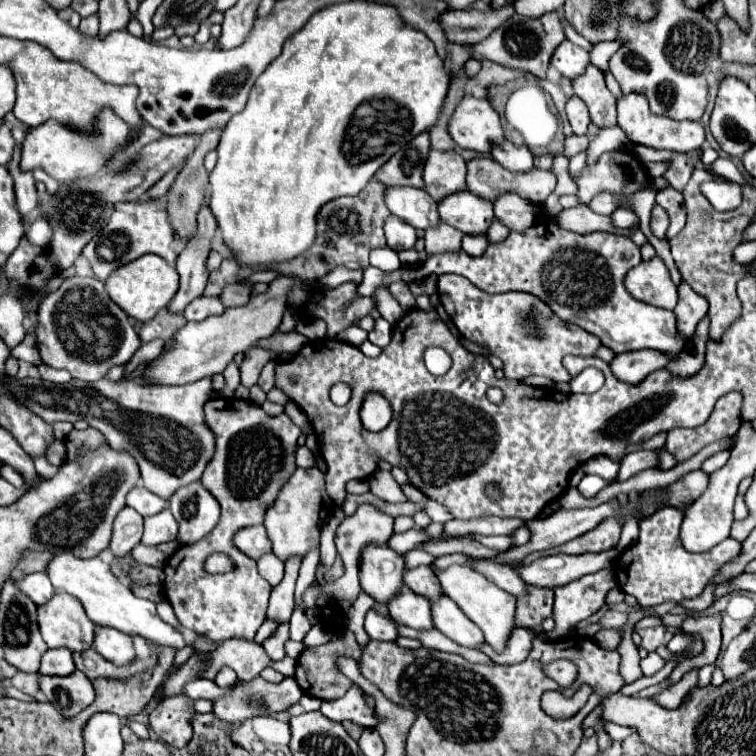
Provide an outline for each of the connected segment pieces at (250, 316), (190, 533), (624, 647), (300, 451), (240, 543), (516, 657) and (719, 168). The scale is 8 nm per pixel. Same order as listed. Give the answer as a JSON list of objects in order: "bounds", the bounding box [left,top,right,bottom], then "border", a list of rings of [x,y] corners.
[{"bounds":[143,276,295,384],"border":[[[281,276],[269,284],[267,294],[253,294],[245,306],[227,308],[221,316],[209,316],[205,322],[187,322],[169,338],[171,348],[149,364],[143,374],[145,384],[189,384],[221,374],[237,352],[245,352],[257,340],[269,338],[273,332],[277,332],[287,308],[287,292],[295,282],[295,278]]]},{"bounds":[169,480,219,544],"border":[[[201,480],[179,488],[169,498],[169,510],[179,524],[179,544],[193,544],[201,540],[201,536],[205,536],[205,532],[217,524],[219,516],[215,496],[201,484]]]},{"bounds":[617,624,643,684],"border":[[[625,624],[619,628],[621,632],[621,642],[617,646],[617,652],[621,654],[621,676],[625,678],[627,684],[639,680],[643,674],[641,674],[641,668],[639,668],[639,650],[637,646],[633,644],[631,640],[631,634],[633,634],[633,626],[631,624]]]},{"bounds":[297,446,315,468],"border":[[[307,446],[297,448],[297,466],[299,468],[313,468],[315,466],[315,456]]]},{"bounds":[233,524,271,560],"border":[[[263,524],[245,526],[245,528],[237,530],[237,534],[233,536],[233,544],[235,544],[243,554],[247,554],[247,556],[253,558],[253,560],[257,560],[257,558],[261,558],[263,554],[271,552],[271,540],[269,540],[269,536],[267,536]]]},{"bounds":[479,628,537,664],"border":[[[517,628],[511,632],[511,636],[507,640],[509,644],[507,644],[507,648],[503,648],[503,652],[495,652],[489,644],[483,644],[479,650],[497,664],[517,664],[517,662],[525,660],[525,656],[529,654],[531,640],[535,634],[537,634],[537,630],[533,630],[533,634],[529,634],[529,630],[525,630],[525,628]]]},{"bounds":[711,158,749,184],"border":[[[717,158],[713,164],[711,164],[711,168],[715,170],[715,172],[719,172],[723,178],[727,178],[727,180],[731,180],[731,182],[735,182],[735,184],[749,184],[745,178],[743,178],[743,174],[737,170],[737,166],[729,160],[729,158]]]}]

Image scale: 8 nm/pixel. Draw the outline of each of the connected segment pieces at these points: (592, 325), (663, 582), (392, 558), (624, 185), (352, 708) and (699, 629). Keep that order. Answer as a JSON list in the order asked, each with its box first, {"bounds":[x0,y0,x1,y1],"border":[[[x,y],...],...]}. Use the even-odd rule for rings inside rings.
[{"bounds":[447,216,687,360],"border":[[[539,216],[531,228],[527,228],[525,232],[511,232],[507,236],[507,240],[503,240],[499,244],[489,244],[489,248],[477,258],[467,256],[463,250],[453,252],[451,268],[447,268],[447,272],[453,272],[453,274],[461,272],[461,276],[469,278],[477,288],[481,288],[489,294],[529,292],[529,294],[537,296],[539,300],[545,300],[545,304],[561,320],[573,322],[573,324],[585,328],[587,332],[599,336],[601,344],[611,348],[615,354],[623,354],[629,350],[659,350],[665,356],[669,356],[669,360],[677,360],[677,356],[687,346],[687,338],[681,336],[681,332],[677,330],[675,314],[669,310],[653,308],[645,302],[635,300],[623,284],[627,272],[633,266],[637,266],[639,262],[641,262],[639,246],[627,236],[619,236],[619,234],[611,234],[611,232],[577,234],[577,232],[561,228],[557,224],[557,220],[553,220],[553,216],[549,216],[549,218]]]},{"bounds":[615,508,741,606],"border":[[[661,508],[653,516],[639,520],[639,540],[635,546],[627,548],[615,564],[615,578],[625,594],[639,600],[639,606],[657,606],[663,602],[679,602],[683,598],[695,598],[703,592],[709,576],[721,568],[721,564],[733,560],[741,550],[741,544],[733,538],[713,546],[703,554],[691,554],[683,548],[679,540],[679,526],[683,522],[683,512],[677,508]]]},{"bounds":[359,544,405,602],"border":[[[367,544],[359,556],[359,582],[377,602],[389,602],[405,584],[403,556],[387,544]]]},{"bounds":[575,152,645,204],"border":[[[605,152],[593,166],[585,166],[575,178],[577,198],[581,204],[591,202],[591,192],[611,192],[617,196],[631,196],[641,190],[645,170],[625,152]]]},{"bounds":[321,684,379,728],"border":[[[353,684],[343,698],[323,702],[321,714],[335,722],[351,720],[363,728],[375,728],[379,724],[379,720],[375,718],[375,708],[365,702],[365,694],[357,684]]]},{"bounds":[670,616,721,685],"border":[[[689,616],[685,618],[683,626],[685,632],[697,632],[705,640],[705,652],[703,656],[697,656],[697,660],[681,660],[677,670],[671,673],[670,685],[674,685],[691,670],[699,670],[707,664],[713,664],[721,650],[721,618],[719,616]]]}]

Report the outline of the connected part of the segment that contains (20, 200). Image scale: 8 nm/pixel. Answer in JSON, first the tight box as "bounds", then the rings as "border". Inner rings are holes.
{"bounds":[7,132,39,216],"border":[[[15,132],[15,150],[13,150],[13,158],[11,162],[7,164],[7,170],[9,174],[13,176],[15,180],[15,194],[17,194],[17,206],[19,206],[19,212],[23,216],[27,216],[39,202],[37,202],[37,190],[35,190],[35,180],[31,176],[31,172],[23,172],[19,168],[19,156],[21,156],[21,140],[23,140],[23,134],[21,132]]]}

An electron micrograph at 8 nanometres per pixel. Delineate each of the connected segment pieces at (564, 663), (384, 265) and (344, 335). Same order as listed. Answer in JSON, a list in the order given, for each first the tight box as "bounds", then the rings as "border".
[{"bounds":[543,660,577,688],"border":[[[553,660],[547,666],[543,666],[543,672],[561,688],[571,688],[577,680],[577,666],[571,660]]]},{"bounds":[369,246,401,274],"border":[[[389,246],[371,250],[371,254],[369,254],[369,264],[373,264],[375,268],[379,268],[381,272],[387,272],[387,274],[401,268],[401,262],[399,262],[397,252],[391,250]]]},{"bounds":[337,326,367,346],"border":[[[349,326],[349,328],[345,328],[343,332],[337,334],[337,340],[353,344],[353,346],[361,346],[367,340],[367,332],[361,330],[361,328],[357,328],[357,326]]]}]

